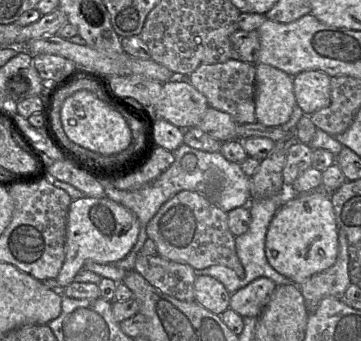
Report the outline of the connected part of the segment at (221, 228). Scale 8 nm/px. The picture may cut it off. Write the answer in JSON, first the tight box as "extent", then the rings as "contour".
{"extent":[146,190,245,278],"contour":[[[182,190],[173,195],[148,222],[146,232],[157,247],[157,254],[167,260],[188,264],[195,270],[223,265],[232,269],[240,278],[245,276],[245,270],[236,253],[235,236],[228,228],[227,213],[198,192]]]}

